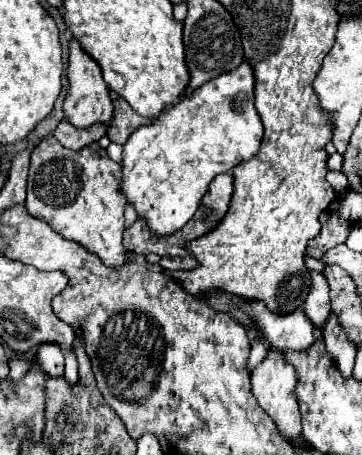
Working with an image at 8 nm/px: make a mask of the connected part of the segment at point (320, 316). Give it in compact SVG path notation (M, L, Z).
M311 271L311 291L305 299L305 313L311 319L311 323L317 329L325 327L325 321L331 315L331 305L329 305L329 285L327 279L321 273Z

